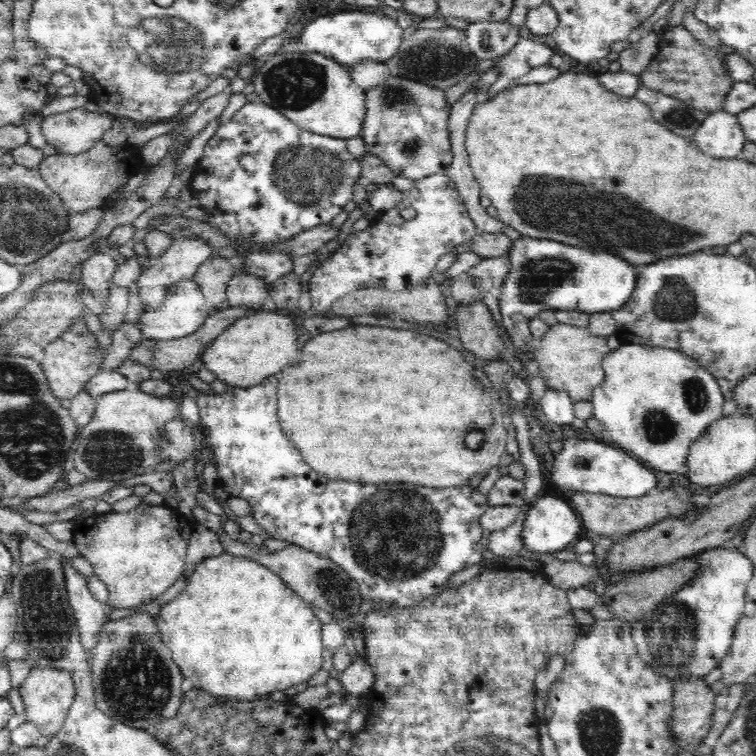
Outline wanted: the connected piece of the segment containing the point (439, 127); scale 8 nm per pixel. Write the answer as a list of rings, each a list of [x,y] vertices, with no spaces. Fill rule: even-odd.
[[[390,74],[376,88],[365,92],[367,113],[362,139],[368,152],[378,156],[396,177],[415,181],[443,173],[452,164],[452,144],[447,126],[451,108],[446,103],[444,90]]]

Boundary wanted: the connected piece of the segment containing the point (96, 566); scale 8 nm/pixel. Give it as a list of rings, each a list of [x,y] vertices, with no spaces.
[[[140,503],[128,512],[110,509],[75,521],[73,543],[108,587],[107,602],[114,609],[133,608],[164,594],[182,576],[194,524],[171,507]]]

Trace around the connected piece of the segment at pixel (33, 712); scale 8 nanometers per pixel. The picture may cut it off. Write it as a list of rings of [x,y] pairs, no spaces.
[[[34,666],[28,678],[18,687],[24,705],[27,721],[35,724],[44,736],[53,737],[66,720],[72,703],[78,698],[75,694],[74,680],[70,672],[55,668]]]

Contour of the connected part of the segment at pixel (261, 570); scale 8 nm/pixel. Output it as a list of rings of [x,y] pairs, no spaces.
[[[224,552],[220,556],[204,559],[194,568],[194,574],[190,576],[190,580],[186,584],[186,590],[180,596],[176,596],[172,602],[167,602],[156,618],[157,628],[160,628],[160,636],[162,636],[161,640],[163,644],[166,644],[172,650],[172,658],[180,666],[184,679],[190,678],[194,682],[194,689],[202,690],[212,695],[242,701],[252,700],[260,695],[269,696],[276,691],[285,691],[295,685],[306,683],[322,668],[322,653],[325,648],[322,635],[323,624],[318,620],[314,610],[310,608],[310,603],[302,600],[296,594],[296,591],[286,585],[275,572],[248,557],[237,557],[231,553]]]

